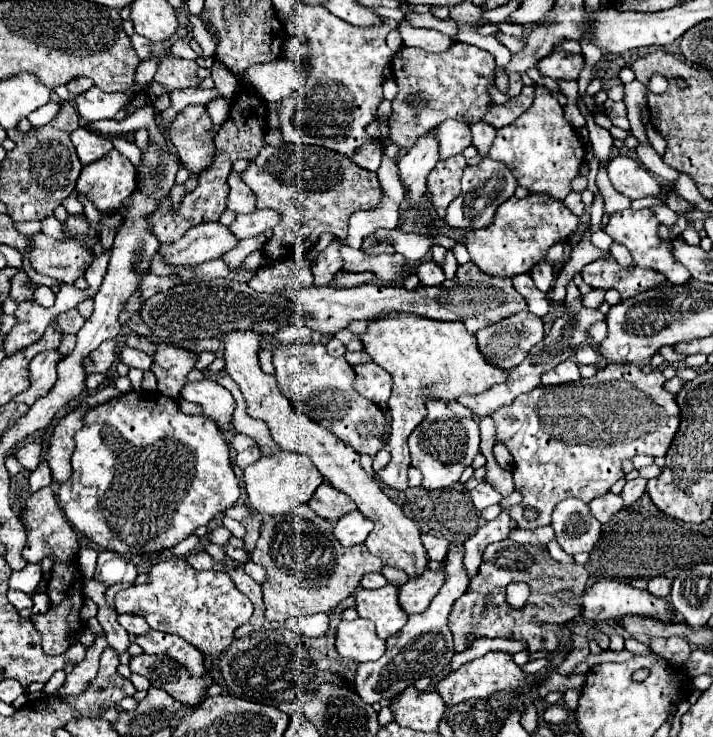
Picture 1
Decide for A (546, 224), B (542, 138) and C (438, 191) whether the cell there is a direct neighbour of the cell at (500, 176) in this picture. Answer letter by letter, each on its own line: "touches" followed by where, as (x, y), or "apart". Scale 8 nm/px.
A: touches (493, 217)
B: touches (506, 165)
C: touches (458, 194)

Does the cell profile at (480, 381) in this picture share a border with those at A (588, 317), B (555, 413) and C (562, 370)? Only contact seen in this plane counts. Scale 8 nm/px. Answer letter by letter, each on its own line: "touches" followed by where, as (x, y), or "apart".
A: touches (484, 391)
B: apart
C: apart

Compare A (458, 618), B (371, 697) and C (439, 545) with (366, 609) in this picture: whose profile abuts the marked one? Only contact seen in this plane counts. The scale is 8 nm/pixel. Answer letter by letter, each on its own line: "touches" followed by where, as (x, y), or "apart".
A: apart
B: touches (399, 629)
C: apart

